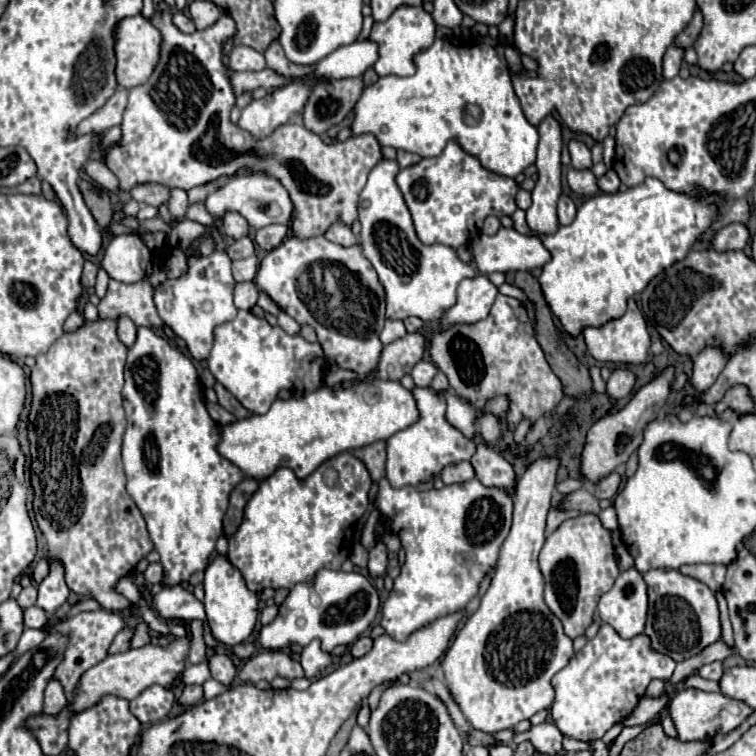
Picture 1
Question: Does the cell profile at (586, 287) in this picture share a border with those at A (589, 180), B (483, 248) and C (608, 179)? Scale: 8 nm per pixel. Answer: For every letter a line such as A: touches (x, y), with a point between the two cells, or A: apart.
A: touches (592, 195)
B: touches (546, 250)
C: touches (610, 193)

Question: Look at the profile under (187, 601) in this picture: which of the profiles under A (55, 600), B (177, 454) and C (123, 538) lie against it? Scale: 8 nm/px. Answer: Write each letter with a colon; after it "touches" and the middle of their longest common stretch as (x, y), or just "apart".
A: apart
B: touches (171, 586)
C: apart

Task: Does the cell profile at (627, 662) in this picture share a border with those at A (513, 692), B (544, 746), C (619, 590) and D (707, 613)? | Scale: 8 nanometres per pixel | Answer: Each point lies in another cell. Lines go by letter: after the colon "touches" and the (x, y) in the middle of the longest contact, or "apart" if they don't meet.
A: touches (552, 679)
B: touches (556, 726)
C: touches (619, 634)
D: touches (657, 650)

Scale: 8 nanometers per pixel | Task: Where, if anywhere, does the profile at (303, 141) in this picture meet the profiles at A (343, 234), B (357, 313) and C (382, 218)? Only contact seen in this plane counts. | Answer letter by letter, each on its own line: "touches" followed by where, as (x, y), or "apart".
A: touches (335, 224)
B: touches (305, 238)
C: touches (364, 187)

